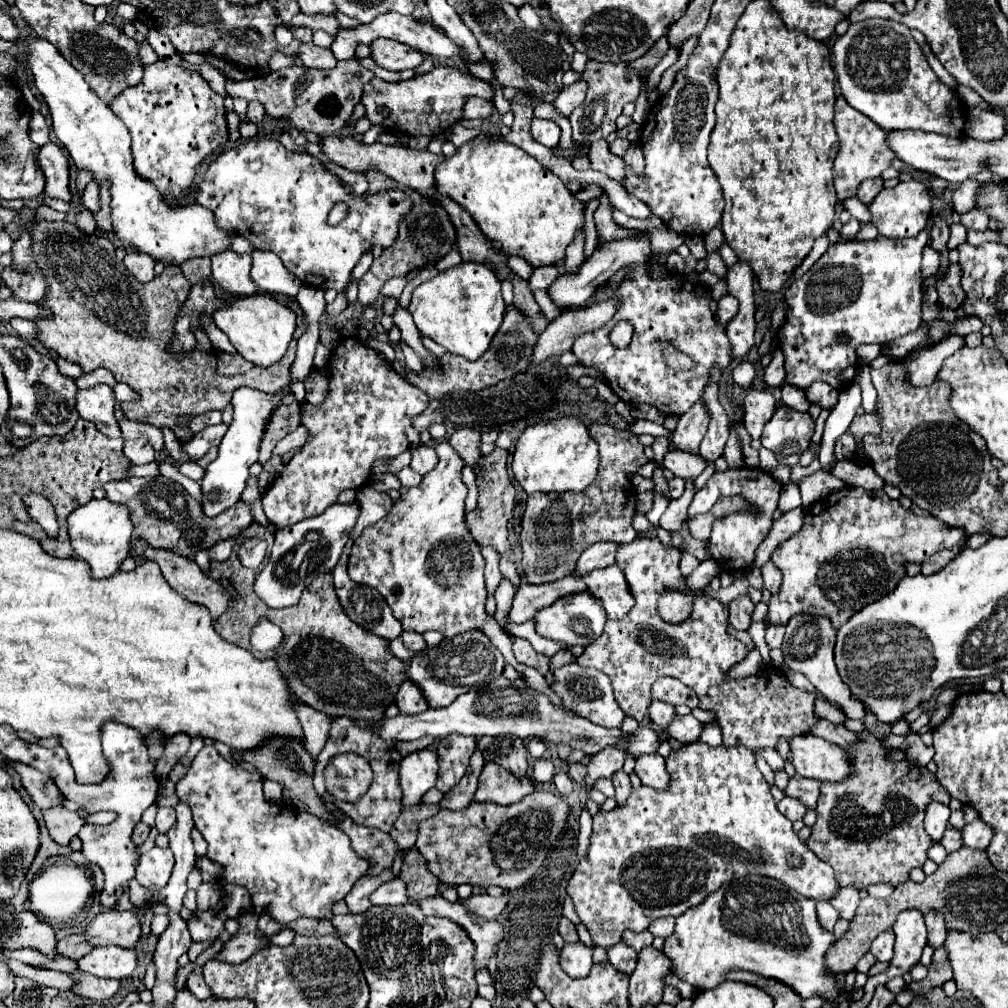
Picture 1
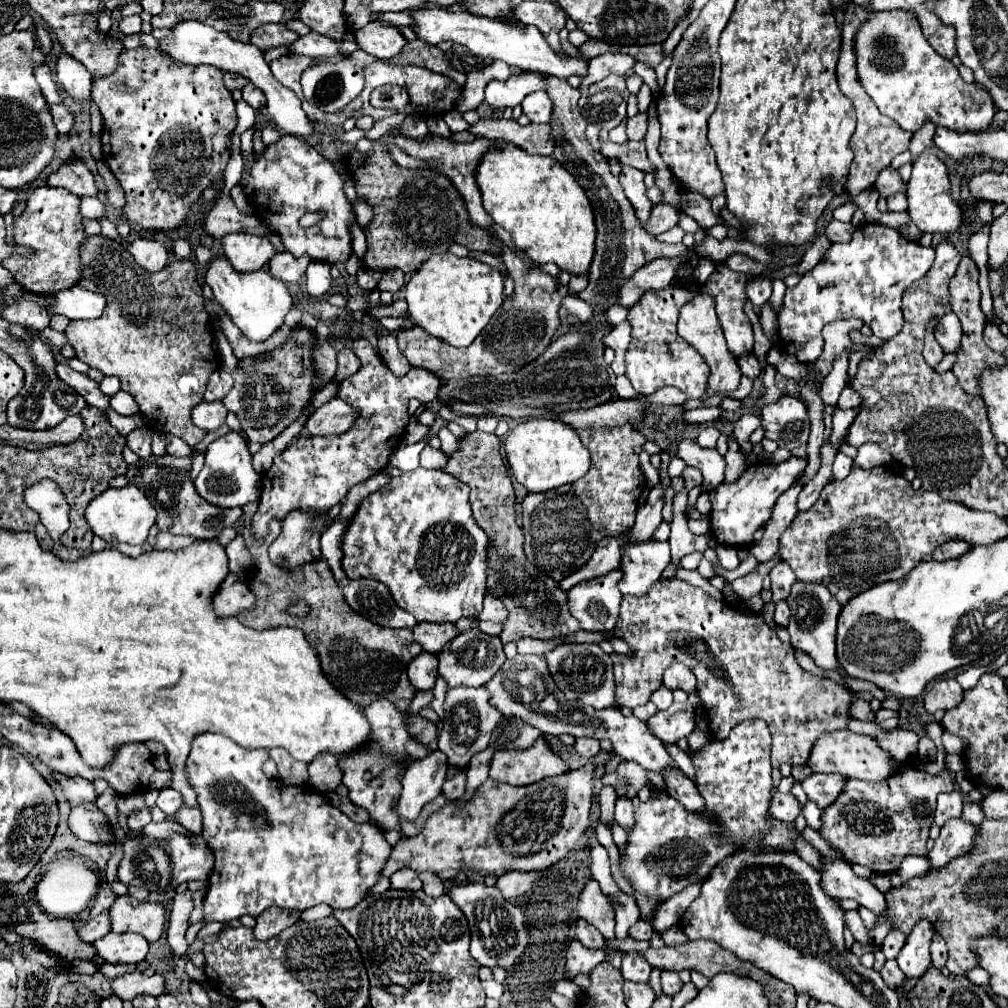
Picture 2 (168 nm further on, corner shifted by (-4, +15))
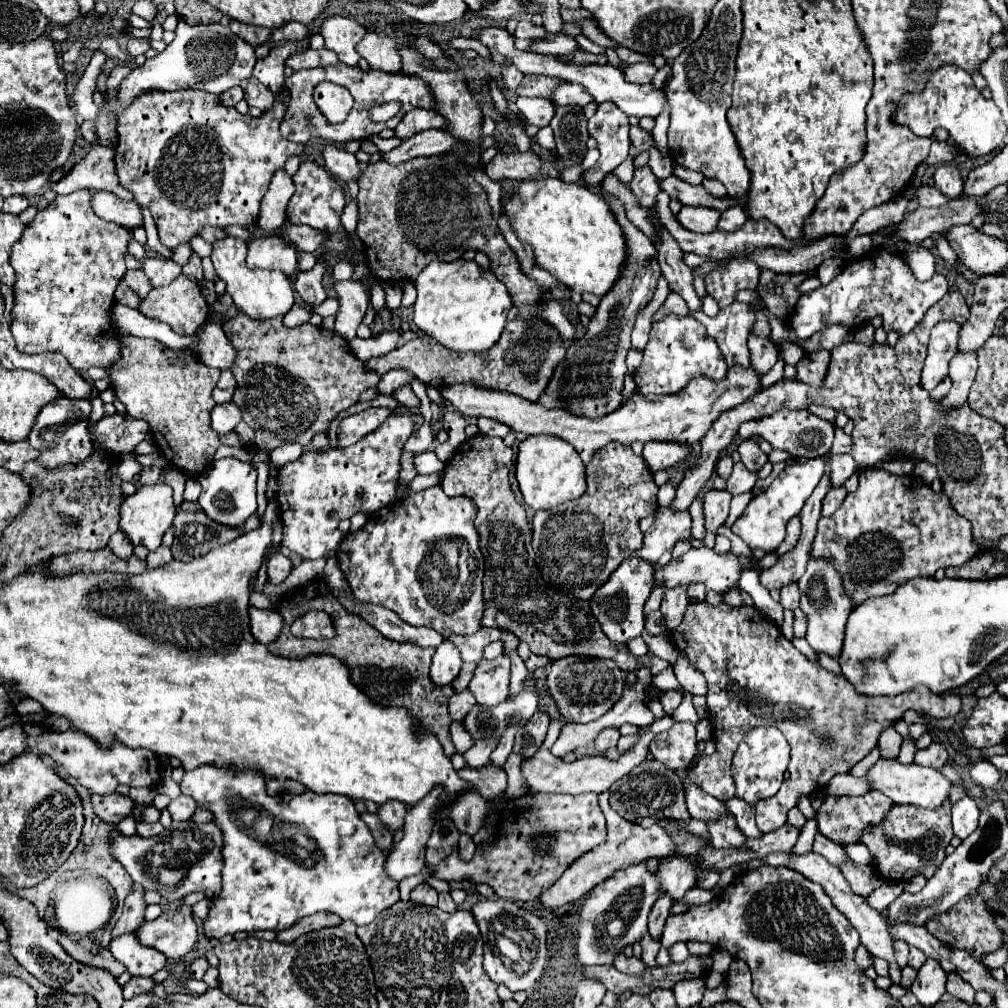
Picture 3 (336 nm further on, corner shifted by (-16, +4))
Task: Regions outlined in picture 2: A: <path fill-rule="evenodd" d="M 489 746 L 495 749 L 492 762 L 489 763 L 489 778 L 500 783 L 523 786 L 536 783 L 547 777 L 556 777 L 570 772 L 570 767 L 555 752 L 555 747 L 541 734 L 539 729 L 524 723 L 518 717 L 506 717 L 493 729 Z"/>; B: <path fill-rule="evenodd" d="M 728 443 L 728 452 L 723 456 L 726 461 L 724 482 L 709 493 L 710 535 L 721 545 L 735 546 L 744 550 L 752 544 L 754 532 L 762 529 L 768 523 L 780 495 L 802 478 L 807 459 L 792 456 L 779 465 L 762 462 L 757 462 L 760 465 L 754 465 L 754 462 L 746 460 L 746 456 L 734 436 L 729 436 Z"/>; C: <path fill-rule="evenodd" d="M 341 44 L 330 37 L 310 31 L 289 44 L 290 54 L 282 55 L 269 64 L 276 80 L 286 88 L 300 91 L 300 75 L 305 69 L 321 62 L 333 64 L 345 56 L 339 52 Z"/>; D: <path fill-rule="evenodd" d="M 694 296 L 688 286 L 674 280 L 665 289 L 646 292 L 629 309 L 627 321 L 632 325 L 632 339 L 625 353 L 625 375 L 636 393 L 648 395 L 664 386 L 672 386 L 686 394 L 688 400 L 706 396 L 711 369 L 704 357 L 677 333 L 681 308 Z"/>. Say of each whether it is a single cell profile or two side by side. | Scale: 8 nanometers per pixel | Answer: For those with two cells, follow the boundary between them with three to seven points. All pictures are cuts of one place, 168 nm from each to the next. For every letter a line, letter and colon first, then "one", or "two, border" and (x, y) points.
A: two, border (540, 733), (535, 741), (526, 748), (495, 750)
B: two, border (750, 462), (738, 478), (729, 483), (723, 483)
C: two, border (338, 52), (328, 57), (313, 57), (290, 53)
D: one

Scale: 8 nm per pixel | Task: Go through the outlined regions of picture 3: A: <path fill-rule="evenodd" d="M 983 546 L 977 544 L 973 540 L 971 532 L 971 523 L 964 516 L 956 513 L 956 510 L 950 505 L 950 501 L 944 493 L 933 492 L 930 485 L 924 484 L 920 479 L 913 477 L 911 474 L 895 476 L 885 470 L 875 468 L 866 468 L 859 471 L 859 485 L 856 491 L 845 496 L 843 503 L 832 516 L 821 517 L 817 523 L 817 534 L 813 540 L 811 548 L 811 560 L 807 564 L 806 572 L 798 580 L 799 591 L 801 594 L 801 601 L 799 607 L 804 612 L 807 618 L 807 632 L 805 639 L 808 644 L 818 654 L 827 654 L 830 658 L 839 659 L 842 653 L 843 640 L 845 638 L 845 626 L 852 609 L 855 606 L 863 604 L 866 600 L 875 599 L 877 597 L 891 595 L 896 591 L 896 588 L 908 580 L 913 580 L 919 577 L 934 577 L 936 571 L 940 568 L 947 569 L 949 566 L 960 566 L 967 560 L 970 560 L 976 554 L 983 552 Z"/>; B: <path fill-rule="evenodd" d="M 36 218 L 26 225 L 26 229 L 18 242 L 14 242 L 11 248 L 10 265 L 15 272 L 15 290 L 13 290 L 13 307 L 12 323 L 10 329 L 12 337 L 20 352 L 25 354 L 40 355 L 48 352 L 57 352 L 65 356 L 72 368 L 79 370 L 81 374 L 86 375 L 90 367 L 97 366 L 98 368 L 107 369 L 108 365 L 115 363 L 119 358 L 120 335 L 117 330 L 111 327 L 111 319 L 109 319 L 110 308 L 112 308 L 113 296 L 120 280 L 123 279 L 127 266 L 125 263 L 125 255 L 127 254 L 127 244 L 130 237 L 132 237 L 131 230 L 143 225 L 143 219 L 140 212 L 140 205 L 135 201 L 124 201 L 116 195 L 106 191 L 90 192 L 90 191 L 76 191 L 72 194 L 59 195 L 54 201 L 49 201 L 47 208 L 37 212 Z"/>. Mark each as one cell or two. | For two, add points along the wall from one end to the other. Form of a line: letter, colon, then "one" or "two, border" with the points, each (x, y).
A: two, border (811, 559), (824, 560), (832, 566), (840, 576), (845, 593), (855, 605)
B: two, border (93, 193), (90, 201), (93, 211), (99, 217), (118, 223), (130, 230)

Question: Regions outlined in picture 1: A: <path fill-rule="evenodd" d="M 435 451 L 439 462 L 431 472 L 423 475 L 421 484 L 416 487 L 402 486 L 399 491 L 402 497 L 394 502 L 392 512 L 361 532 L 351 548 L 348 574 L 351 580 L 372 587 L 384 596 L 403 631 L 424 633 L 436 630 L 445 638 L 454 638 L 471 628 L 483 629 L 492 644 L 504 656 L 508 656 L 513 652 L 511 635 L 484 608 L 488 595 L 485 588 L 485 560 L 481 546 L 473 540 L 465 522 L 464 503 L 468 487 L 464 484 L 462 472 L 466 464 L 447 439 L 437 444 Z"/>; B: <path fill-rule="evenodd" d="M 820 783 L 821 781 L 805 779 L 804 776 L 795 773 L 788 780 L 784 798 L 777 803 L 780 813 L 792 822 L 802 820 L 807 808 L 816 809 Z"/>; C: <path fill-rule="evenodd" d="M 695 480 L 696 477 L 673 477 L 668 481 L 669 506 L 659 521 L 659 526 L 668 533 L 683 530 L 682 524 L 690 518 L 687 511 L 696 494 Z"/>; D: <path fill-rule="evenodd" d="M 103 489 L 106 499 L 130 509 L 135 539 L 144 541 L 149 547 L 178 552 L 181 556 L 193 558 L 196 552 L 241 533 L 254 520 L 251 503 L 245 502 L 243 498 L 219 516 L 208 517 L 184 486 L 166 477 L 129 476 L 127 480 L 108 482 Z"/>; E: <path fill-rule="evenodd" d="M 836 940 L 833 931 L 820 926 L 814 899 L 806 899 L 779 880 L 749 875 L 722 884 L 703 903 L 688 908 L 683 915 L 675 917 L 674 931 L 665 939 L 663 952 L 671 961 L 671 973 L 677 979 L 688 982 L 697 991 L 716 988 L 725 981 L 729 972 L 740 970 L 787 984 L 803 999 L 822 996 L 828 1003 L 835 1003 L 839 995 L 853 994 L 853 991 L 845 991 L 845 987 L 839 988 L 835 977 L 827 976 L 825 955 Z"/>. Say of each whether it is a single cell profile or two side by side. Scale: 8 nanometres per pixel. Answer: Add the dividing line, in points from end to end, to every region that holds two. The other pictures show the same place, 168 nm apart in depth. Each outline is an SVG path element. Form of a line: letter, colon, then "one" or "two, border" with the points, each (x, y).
A: one
B: two, border (785, 795), (794, 796), (807, 807)
C: two, border (685, 479), (682, 493), (678, 497), (669, 499)
D: one
E: one

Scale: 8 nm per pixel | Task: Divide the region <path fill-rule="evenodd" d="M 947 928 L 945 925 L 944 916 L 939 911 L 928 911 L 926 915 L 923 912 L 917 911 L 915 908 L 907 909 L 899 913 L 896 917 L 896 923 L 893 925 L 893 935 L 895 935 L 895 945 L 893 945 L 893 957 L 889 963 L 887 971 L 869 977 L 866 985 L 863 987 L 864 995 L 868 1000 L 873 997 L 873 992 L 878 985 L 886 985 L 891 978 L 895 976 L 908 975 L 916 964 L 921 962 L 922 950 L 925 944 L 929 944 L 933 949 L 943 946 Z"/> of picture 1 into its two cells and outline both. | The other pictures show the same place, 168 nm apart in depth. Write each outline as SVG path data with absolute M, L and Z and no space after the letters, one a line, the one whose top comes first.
M915 908L900 912L893 925L893 935L895 935L893 957L887 971L869 977L863 987L863 996L868 1000L873 997L878 985L886 985L895 976L904 976L904 974L909 976L908 971L921 962L922 950L927 944L924 913Z
M928 911L925 915L925 925L929 946L933 949L943 946L947 932L944 916L939 911Z

